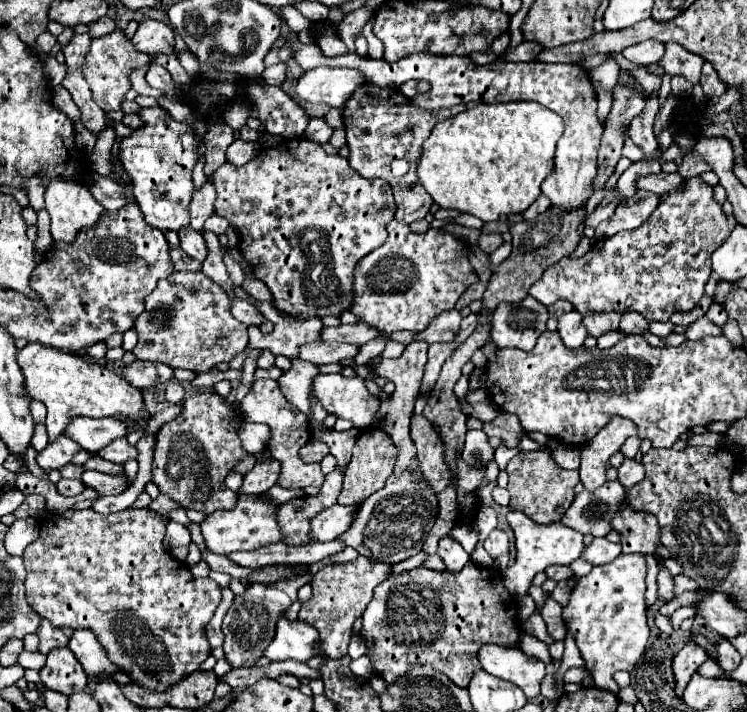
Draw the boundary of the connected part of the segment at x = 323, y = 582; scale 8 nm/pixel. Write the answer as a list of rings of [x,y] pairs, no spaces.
[[[358,557],[350,563],[328,563],[322,567],[310,581],[312,597],[302,603],[298,621],[308,623],[318,629],[322,639],[322,651],[330,659],[340,659],[348,653],[348,643],[352,637],[354,621],[364,613],[366,605],[370,603],[372,591],[384,579],[390,577],[392,565],[370,561],[366,557]]]

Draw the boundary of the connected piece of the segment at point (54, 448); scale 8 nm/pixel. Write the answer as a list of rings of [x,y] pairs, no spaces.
[[[60,435],[54,443],[50,443],[44,451],[40,451],[36,455],[36,463],[50,471],[50,469],[60,469],[64,465],[70,463],[70,459],[80,451],[80,445],[76,441],[72,441],[70,437]]]

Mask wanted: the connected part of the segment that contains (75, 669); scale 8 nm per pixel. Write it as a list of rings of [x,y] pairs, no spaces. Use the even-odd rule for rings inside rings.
[[[54,649],[40,671],[40,679],[48,689],[64,695],[84,691],[88,683],[86,673],[82,673],[82,665],[74,661],[74,653],[70,653],[70,649]]]

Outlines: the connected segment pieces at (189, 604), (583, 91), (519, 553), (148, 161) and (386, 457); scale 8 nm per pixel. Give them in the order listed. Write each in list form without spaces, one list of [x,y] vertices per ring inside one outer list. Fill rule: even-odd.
[[[84,509],[84,511],[76,511],[70,519],[64,519],[56,513],[44,513],[42,521],[40,521],[40,537],[28,545],[24,549],[24,567],[26,567],[26,597],[28,597],[28,603],[30,607],[44,619],[50,621],[52,627],[70,627],[70,629],[90,629],[96,639],[100,641],[100,645],[106,649],[108,657],[126,673],[132,677],[132,681],[146,689],[168,689],[170,685],[174,685],[174,681],[182,681],[182,677],[188,677],[190,673],[194,673],[198,669],[198,665],[202,661],[208,659],[210,655],[210,645],[208,645],[208,639],[204,635],[204,627],[206,623],[212,619],[218,603],[220,603],[220,585],[216,581],[212,581],[210,577],[204,577],[204,579],[196,579],[192,577],[190,569],[186,563],[180,563],[178,559],[172,559],[172,555],[164,549],[162,545],[162,539],[164,539],[164,533],[166,533],[166,525],[168,525],[168,519],[160,519],[156,513],[148,511],[148,509],[124,509],[124,511],[118,511],[114,515],[98,515],[90,509]],[[120,611],[126,611],[126,635],[118,635],[116,631],[116,617]]]
[[[288,37],[288,45],[296,47],[294,61],[304,69],[330,65],[330,67],[350,67],[358,69],[366,75],[370,85],[378,87],[398,87],[408,79],[426,79],[430,83],[430,91],[416,95],[412,105],[418,109],[436,111],[442,107],[454,107],[470,101],[484,103],[508,103],[508,101],[536,101],[558,113],[564,119],[564,133],[558,139],[556,155],[554,155],[554,173],[550,173],[542,183],[542,193],[552,199],[552,205],[582,205],[592,195],[592,181],[596,177],[596,153],[600,147],[600,137],[604,127],[596,117],[596,91],[584,67],[580,65],[564,65],[564,63],[508,63],[494,61],[490,65],[476,65],[468,61],[468,57],[456,55],[432,55],[432,53],[414,53],[396,63],[376,61],[376,59],[360,59],[356,53],[346,53],[342,57],[324,57],[316,43],[302,45],[298,37]]]
[[[508,511],[506,519],[516,537],[516,561],[512,567],[508,567],[504,571],[504,585],[516,599],[528,595],[528,587],[538,571],[544,571],[548,565],[570,565],[572,561],[576,561],[580,557],[580,553],[584,549],[582,533],[562,525],[560,521],[548,523],[548,525],[538,525],[520,511]]]
[[[142,107],[138,109],[138,117],[144,125],[120,141],[118,157],[130,175],[134,197],[144,213],[144,221],[160,231],[178,231],[190,221],[192,169],[200,159],[200,141],[190,123],[176,121],[162,107]]]
[[[368,427],[360,433],[356,445],[354,445],[354,453],[352,453],[352,461],[346,469],[344,475],[344,487],[342,493],[338,497],[338,503],[342,505],[360,505],[360,501],[364,501],[370,493],[382,489],[386,477],[392,473],[396,461],[396,445],[390,441],[390,437],[386,437],[386,433],[380,433],[374,427]]]

